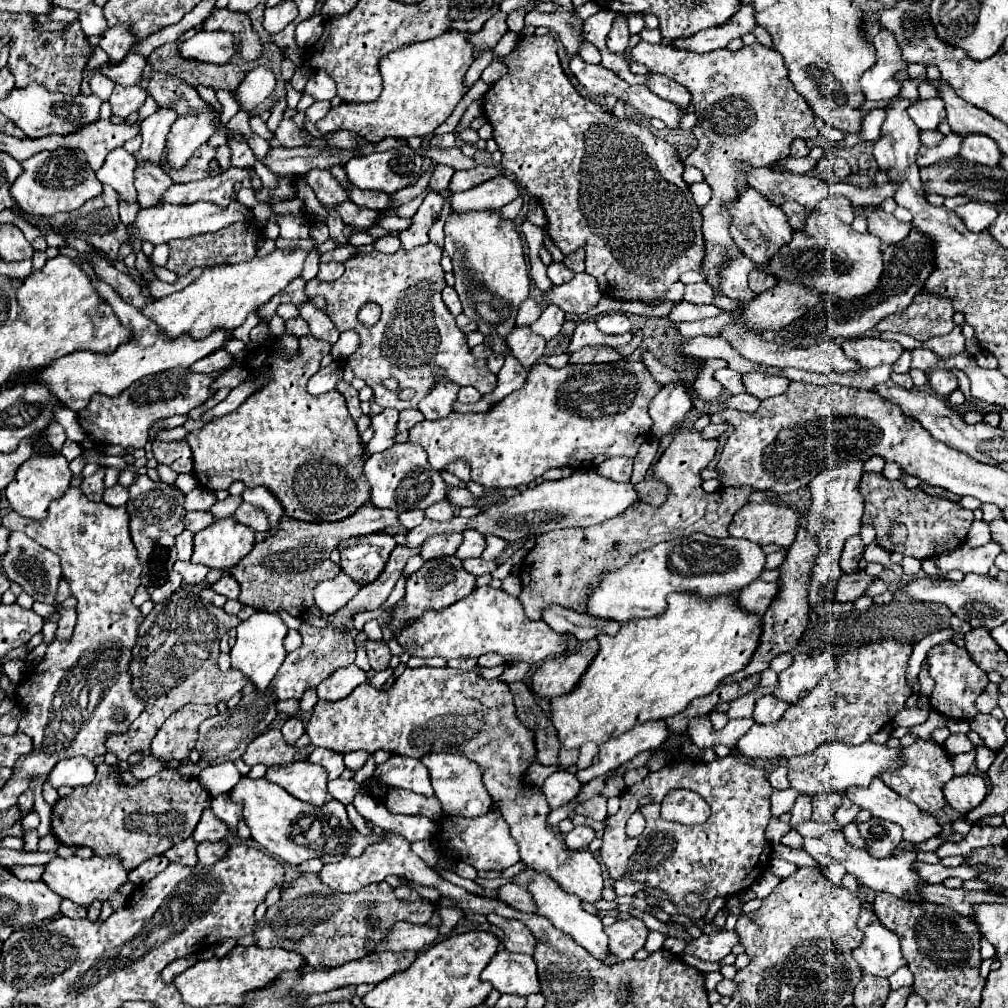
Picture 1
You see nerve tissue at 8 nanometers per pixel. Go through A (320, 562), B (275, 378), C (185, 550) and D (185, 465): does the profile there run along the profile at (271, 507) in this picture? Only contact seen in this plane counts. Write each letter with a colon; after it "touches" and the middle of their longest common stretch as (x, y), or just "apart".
A: touches (279, 526)
B: touches (270, 492)
C: apart
D: apart

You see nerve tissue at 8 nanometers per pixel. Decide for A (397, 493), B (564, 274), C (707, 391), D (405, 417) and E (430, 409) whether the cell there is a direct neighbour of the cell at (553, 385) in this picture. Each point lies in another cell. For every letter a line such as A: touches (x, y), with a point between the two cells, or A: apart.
A: touches (427, 456)
B: apart
C: apart
D: touches (415, 424)
E: touches (439, 418)

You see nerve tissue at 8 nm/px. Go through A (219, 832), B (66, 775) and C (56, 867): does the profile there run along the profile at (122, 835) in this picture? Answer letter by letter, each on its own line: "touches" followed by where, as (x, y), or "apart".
A: touches (199, 820)
B: touches (90, 783)
C: touches (117, 857)

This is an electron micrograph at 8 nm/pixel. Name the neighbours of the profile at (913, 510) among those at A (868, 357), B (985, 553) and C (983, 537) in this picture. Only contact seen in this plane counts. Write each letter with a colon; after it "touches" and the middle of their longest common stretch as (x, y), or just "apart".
A: apart
B: touches (948, 550)
C: touches (968, 531)

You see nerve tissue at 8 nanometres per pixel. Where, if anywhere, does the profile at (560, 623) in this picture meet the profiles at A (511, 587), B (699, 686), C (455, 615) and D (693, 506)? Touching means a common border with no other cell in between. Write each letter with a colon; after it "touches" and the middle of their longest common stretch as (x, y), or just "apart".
A: apart
B: touches (609, 634)
C: touches (551, 628)
D: touches (560, 606)

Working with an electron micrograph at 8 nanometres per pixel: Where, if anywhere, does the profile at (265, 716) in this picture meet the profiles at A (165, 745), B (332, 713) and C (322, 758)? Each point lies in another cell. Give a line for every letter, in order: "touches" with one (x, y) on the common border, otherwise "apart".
A: touches (199, 726)
B: apart
C: apart

